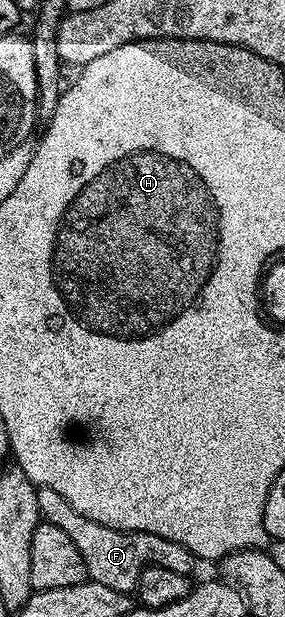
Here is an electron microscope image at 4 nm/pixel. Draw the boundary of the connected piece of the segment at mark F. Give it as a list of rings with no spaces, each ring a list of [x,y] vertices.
[[[39,489],[37,507],[46,524],[61,527],[61,531],[69,535],[85,563],[88,578],[102,583],[104,587],[113,587],[113,591],[134,594],[141,571],[150,565],[165,567],[186,577],[194,574],[197,558],[181,547],[181,543],[173,543],[173,539],[161,539],[161,535],[149,535],[145,531],[117,531],[113,527],[101,527],[101,523],[93,523],[93,519],[85,519],[85,515],[73,511],[73,507],[69,507],[69,503],[65,503],[65,499],[52,489]]]

